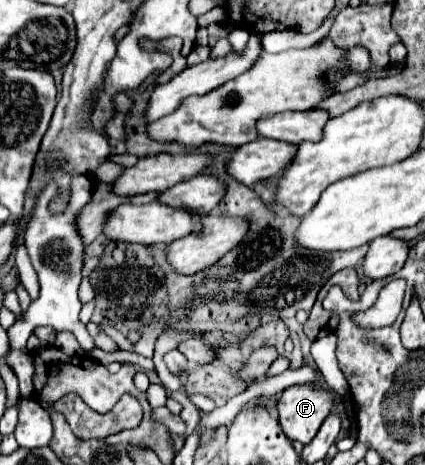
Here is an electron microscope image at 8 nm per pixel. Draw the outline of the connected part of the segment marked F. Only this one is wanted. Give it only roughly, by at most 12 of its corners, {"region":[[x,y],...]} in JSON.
{"region":[[286,388],[276,406],[284,434],[308,444],[336,392]]}

